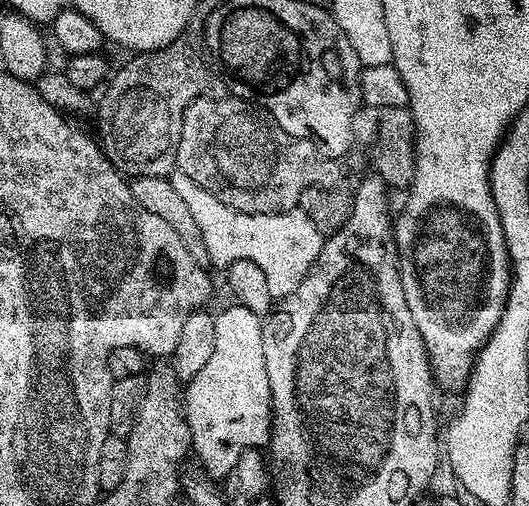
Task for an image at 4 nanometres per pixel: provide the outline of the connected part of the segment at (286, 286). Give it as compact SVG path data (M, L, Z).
M175 171L169 181L172 190L176 190L176 194L180 194L181 200L188 205L192 218L196 218L196 226L200 226L200 238L204 238L211 265L219 264L222 270L226 270L230 264L240 259L256 263L264 270L264 275L268 278L269 293L274 298L292 294L292 290L300 286L300 282L316 262L324 243L324 237L301 210L271 216L244 214L220 202L220 198L192 182L188 174Z

